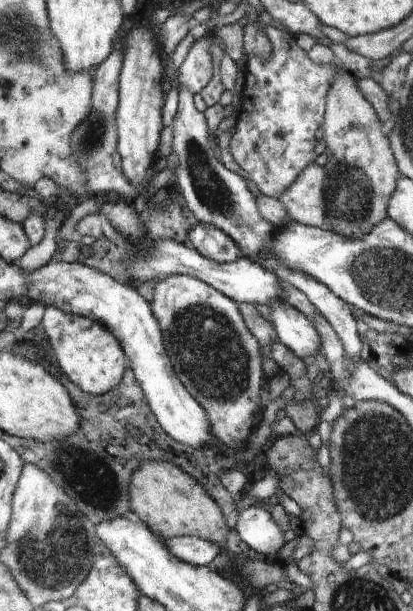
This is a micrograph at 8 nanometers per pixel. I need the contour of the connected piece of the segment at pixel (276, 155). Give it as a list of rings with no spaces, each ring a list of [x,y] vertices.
[[[264,25],[267,38],[272,43],[272,55],[268,63],[254,54],[248,55],[245,68],[245,85],[241,94],[242,107],[238,121],[231,136],[229,151],[242,171],[250,175],[250,181],[258,187],[264,196],[280,198],[297,180],[310,163],[314,163],[314,145],[316,133],[324,117],[324,97],[331,89],[336,67],[334,64],[318,65],[314,63],[298,45],[294,34],[286,33],[272,25]]]

